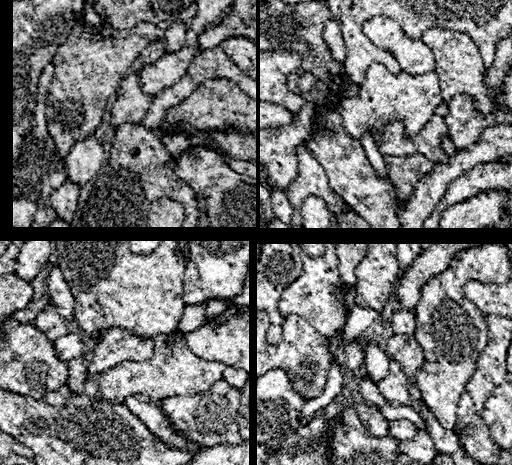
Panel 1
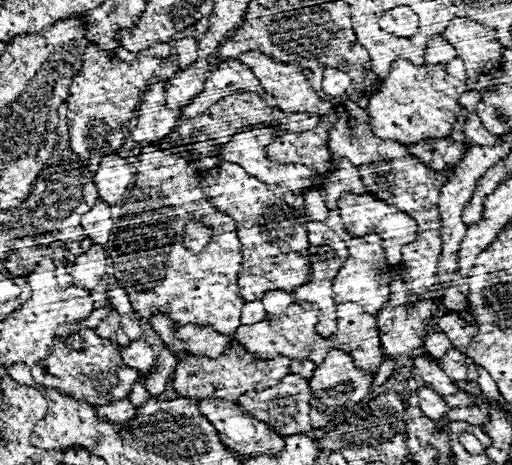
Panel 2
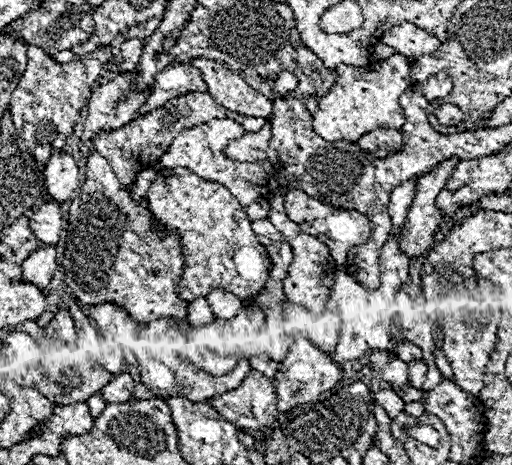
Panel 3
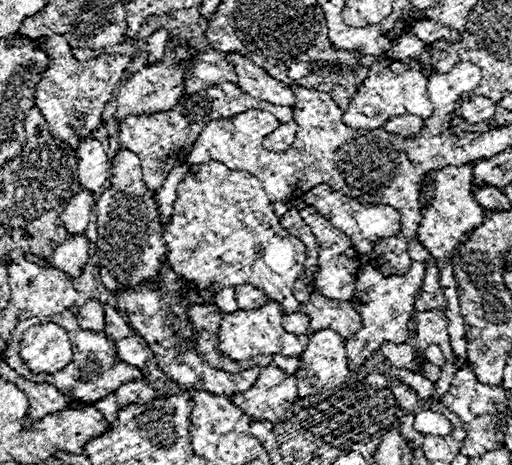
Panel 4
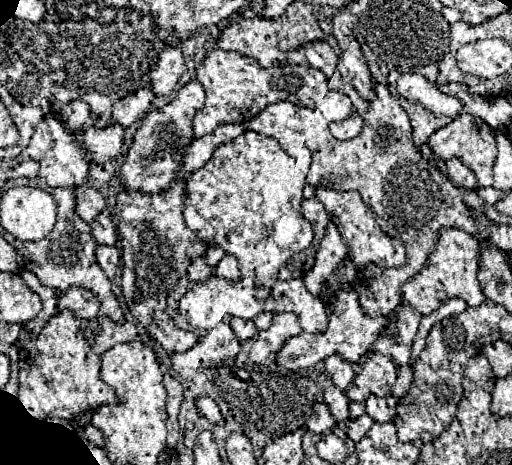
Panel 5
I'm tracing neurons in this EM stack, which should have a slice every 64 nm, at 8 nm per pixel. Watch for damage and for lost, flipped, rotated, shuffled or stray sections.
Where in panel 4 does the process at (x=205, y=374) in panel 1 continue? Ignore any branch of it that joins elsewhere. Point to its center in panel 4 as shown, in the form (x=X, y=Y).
(x=159, y=317)

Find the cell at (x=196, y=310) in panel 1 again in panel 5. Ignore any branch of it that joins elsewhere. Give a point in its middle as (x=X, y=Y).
(x=214, y=256)

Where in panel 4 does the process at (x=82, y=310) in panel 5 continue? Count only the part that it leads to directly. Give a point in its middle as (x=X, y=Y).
(x=137, y=393)

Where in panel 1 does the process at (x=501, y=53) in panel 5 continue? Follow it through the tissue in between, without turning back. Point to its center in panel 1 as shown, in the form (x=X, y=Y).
(x=414, y=58)

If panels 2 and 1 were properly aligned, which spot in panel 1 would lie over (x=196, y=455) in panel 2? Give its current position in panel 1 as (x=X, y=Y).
(x=122, y=453)

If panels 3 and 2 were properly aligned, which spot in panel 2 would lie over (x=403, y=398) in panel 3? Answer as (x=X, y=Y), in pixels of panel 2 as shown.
(x=440, y=400)

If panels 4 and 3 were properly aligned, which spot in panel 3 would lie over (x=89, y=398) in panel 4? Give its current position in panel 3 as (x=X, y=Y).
(x=71, y=403)

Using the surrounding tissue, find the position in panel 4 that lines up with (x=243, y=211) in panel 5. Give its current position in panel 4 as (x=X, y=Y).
(x=228, y=241)

